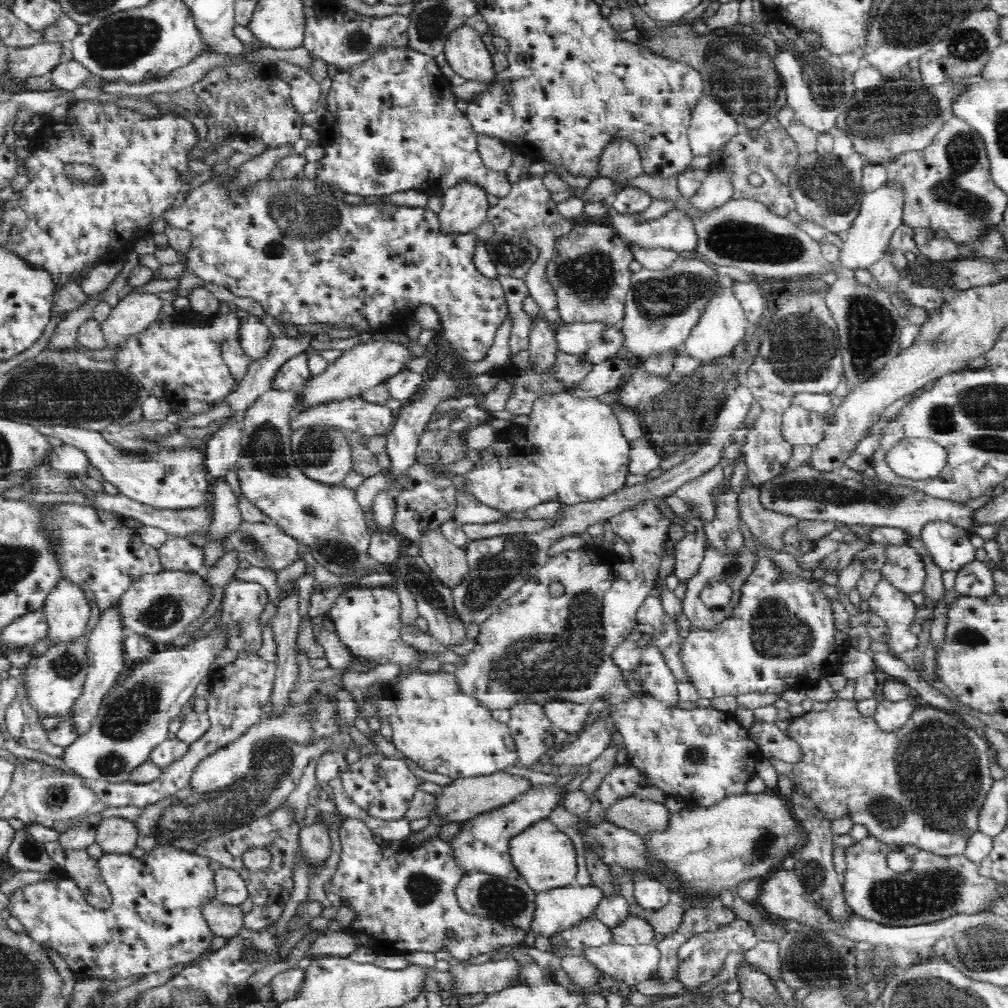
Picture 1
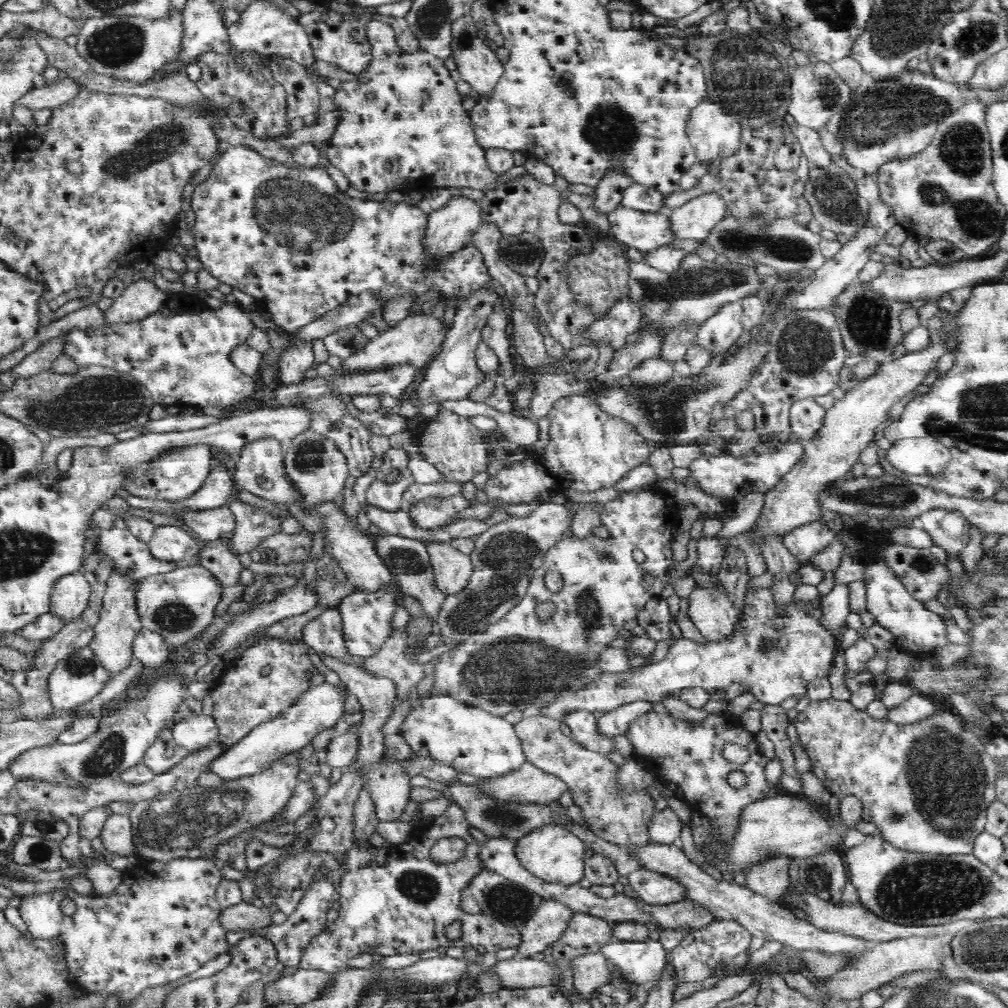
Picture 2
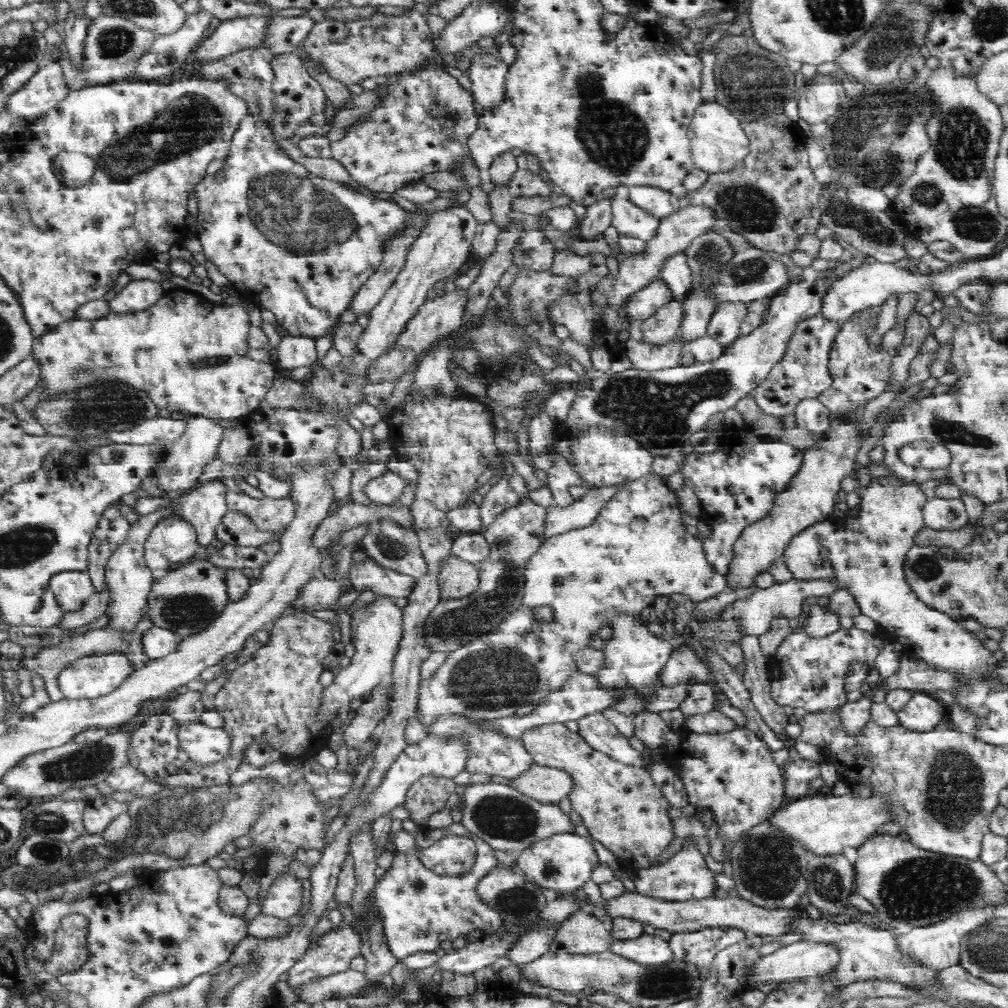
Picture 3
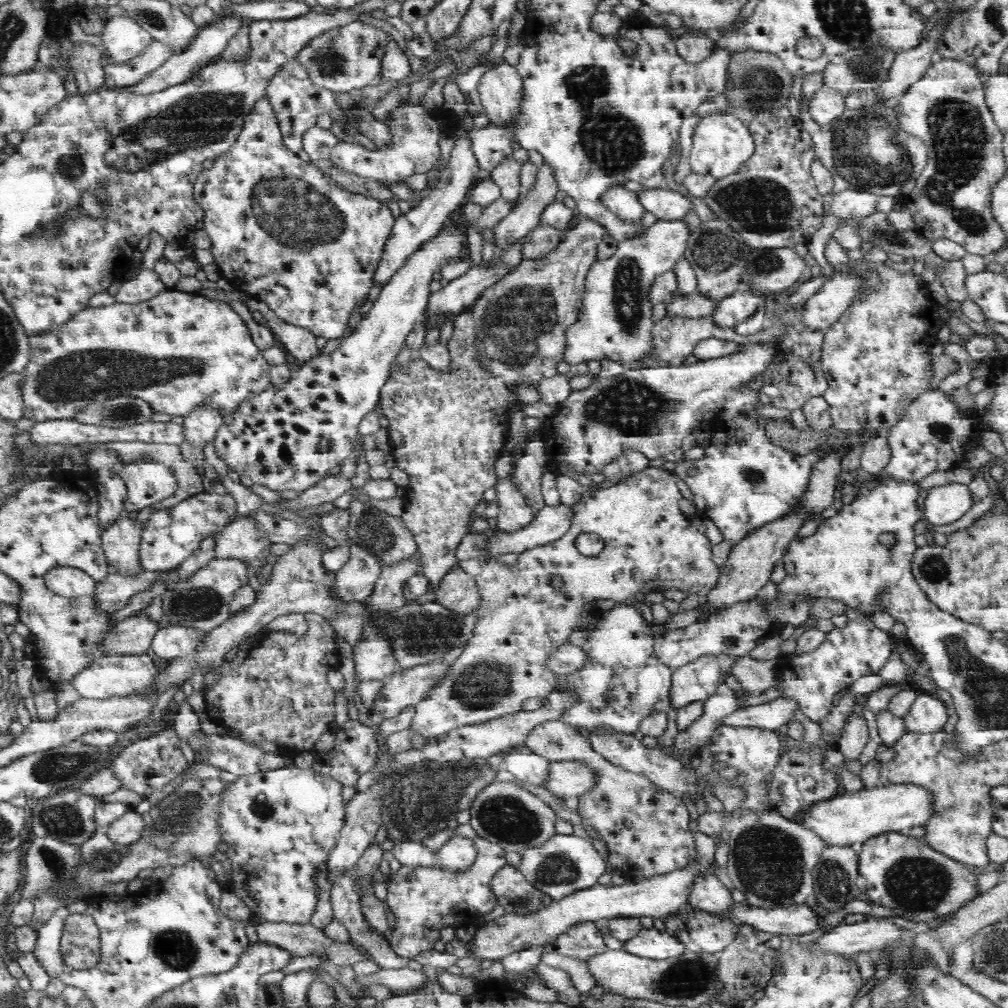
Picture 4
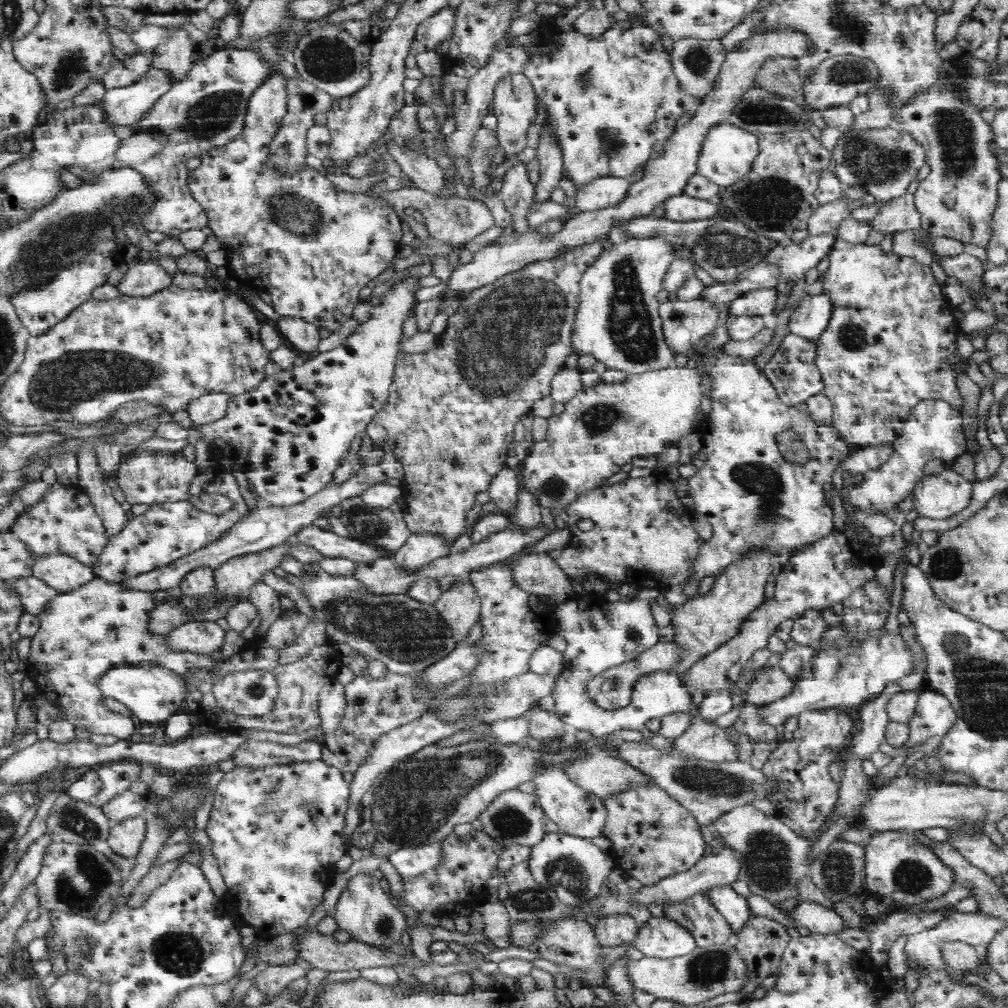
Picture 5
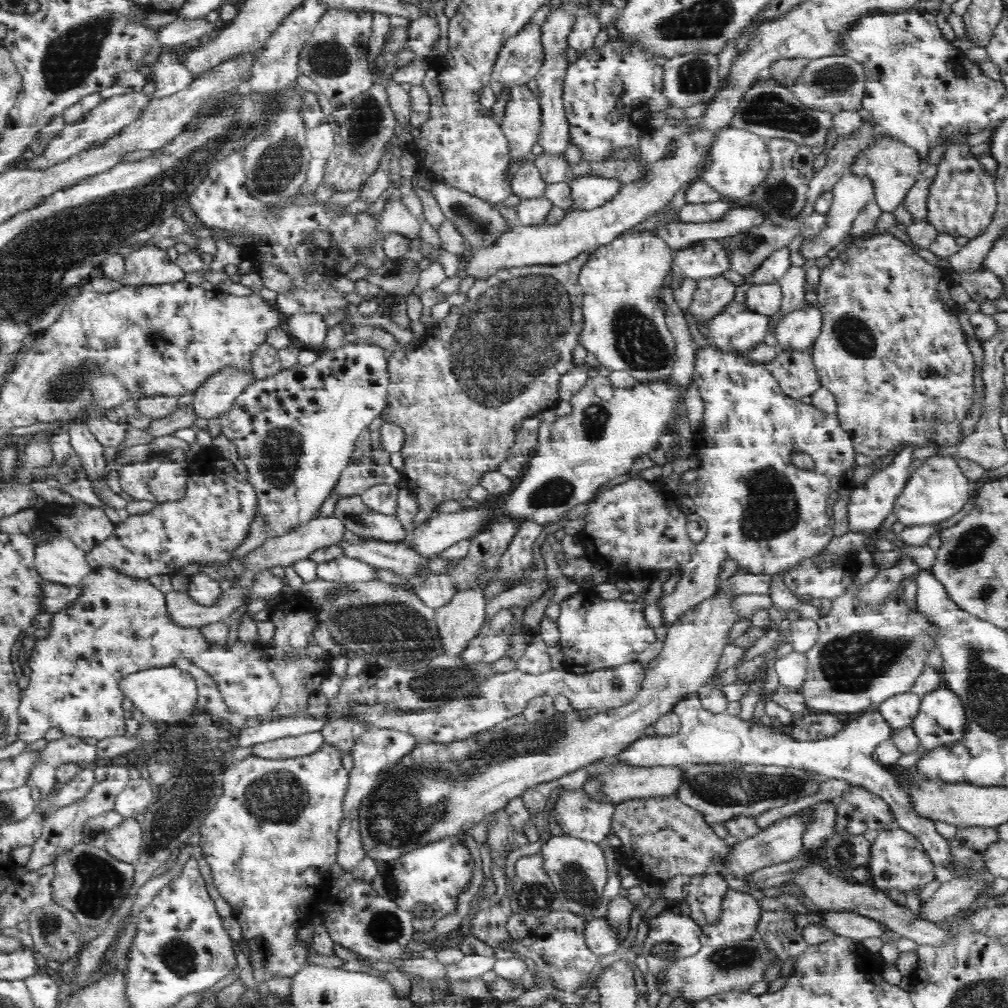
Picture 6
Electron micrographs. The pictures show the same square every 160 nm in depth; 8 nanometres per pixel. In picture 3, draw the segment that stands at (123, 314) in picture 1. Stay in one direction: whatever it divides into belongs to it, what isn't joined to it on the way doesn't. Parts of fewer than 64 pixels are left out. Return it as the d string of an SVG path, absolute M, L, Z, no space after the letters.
M133 279L113 300L110 300L109 306L114 313L140 312L156 304L164 293L161 284L154 280Z

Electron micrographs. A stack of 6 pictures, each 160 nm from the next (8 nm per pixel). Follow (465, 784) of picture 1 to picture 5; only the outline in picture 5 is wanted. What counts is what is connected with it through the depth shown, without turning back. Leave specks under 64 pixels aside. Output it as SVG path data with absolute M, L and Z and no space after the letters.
M601 751L574 760L574 763L564 768L564 772L573 782L602 800L636 787L655 785L652 776L632 767L620 756L606 755Z

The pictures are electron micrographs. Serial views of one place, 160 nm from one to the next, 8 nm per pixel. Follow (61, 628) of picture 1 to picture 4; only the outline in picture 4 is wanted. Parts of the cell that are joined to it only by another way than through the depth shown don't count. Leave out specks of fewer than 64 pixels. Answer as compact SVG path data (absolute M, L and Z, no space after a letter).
M68 566L50 569L43 580L45 587L55 592L55 597L65 599L94 593L96 583L92 574Z

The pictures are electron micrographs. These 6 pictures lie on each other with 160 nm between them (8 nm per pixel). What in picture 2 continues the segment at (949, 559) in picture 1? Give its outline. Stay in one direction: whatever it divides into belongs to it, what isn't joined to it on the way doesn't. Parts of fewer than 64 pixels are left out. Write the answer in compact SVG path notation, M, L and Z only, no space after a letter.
M928 509L917 522L932 535L937 546L946 550L947 556L958 556L968 542L970 523L959 510Z

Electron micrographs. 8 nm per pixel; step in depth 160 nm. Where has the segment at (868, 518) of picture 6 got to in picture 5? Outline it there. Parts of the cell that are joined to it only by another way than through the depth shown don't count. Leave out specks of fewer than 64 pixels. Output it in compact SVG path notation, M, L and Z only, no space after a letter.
M923 400L912 410L904 434L892 444L894 452L877 469L866 471L862 481L849 491L849 500L854 508L869 515L884 515L912 492L921 479L923 467L936 458L954 461L964 452L966 436L963 432L963 418L943 400Z

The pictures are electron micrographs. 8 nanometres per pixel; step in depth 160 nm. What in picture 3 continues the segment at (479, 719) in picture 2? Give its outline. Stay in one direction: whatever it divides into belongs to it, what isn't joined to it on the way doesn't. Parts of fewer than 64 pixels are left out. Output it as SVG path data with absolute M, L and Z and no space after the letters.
M446 716L438 720L429 732L444 735L460 735L462 739L470 741L470 758L466 770L472 774L488 774L489 776L500 776L509 780L516 780L523 776L535 764L532 755L527 751L522 740L514 740L507 736L498 734L495 730L483 730L479 724L481 721L472 721L463 716Z

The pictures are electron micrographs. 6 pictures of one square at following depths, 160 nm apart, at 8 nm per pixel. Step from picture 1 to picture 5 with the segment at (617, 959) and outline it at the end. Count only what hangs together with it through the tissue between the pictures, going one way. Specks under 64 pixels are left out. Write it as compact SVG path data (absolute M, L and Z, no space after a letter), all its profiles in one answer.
M651 917L641 924L634 944L644 956L657 959L686 956L699 947L690 930L665 917Z

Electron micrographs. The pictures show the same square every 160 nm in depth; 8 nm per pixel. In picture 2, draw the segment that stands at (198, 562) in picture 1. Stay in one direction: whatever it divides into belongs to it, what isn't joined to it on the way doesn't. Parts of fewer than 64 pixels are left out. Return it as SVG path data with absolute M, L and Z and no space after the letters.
M157 526L147 542L150 554L156 560L178 562L200 552L197 540L178 526Z

